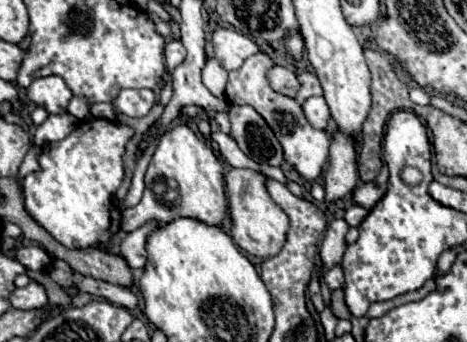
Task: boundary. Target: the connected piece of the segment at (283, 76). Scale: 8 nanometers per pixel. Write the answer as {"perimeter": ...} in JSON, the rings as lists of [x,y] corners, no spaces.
{"perimeter":[[[273,65],[269,69],[269,85],[281,93],[281,95],[287,95],[287,97],[295,97],[297,89],[299,89],[299,81],[297,81],[297,75],[291,71],[291,69],[285,69],[281,65]]]}

